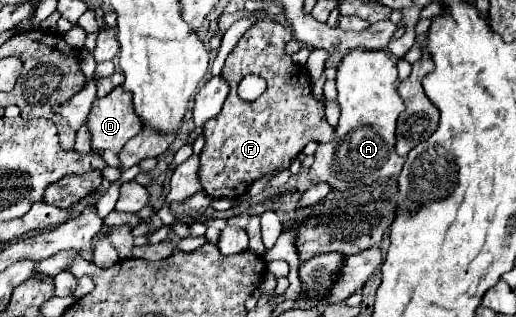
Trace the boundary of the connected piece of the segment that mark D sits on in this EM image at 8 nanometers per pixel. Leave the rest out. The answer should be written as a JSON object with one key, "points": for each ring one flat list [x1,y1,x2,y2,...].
{"points":[[122,86,104,98,96,98,86,126,90,130,92,150,112,150,116,154,142,130,142,122,132,108,130,92]]}

